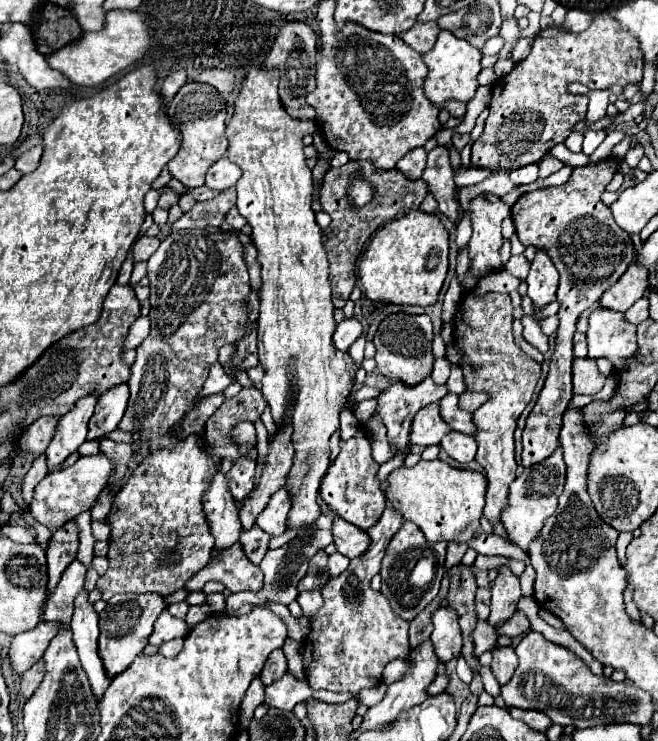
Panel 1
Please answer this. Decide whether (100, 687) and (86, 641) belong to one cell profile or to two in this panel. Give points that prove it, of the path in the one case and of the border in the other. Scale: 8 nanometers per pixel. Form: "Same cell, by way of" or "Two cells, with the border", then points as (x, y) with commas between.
Same cell, by way of (92, 664)

